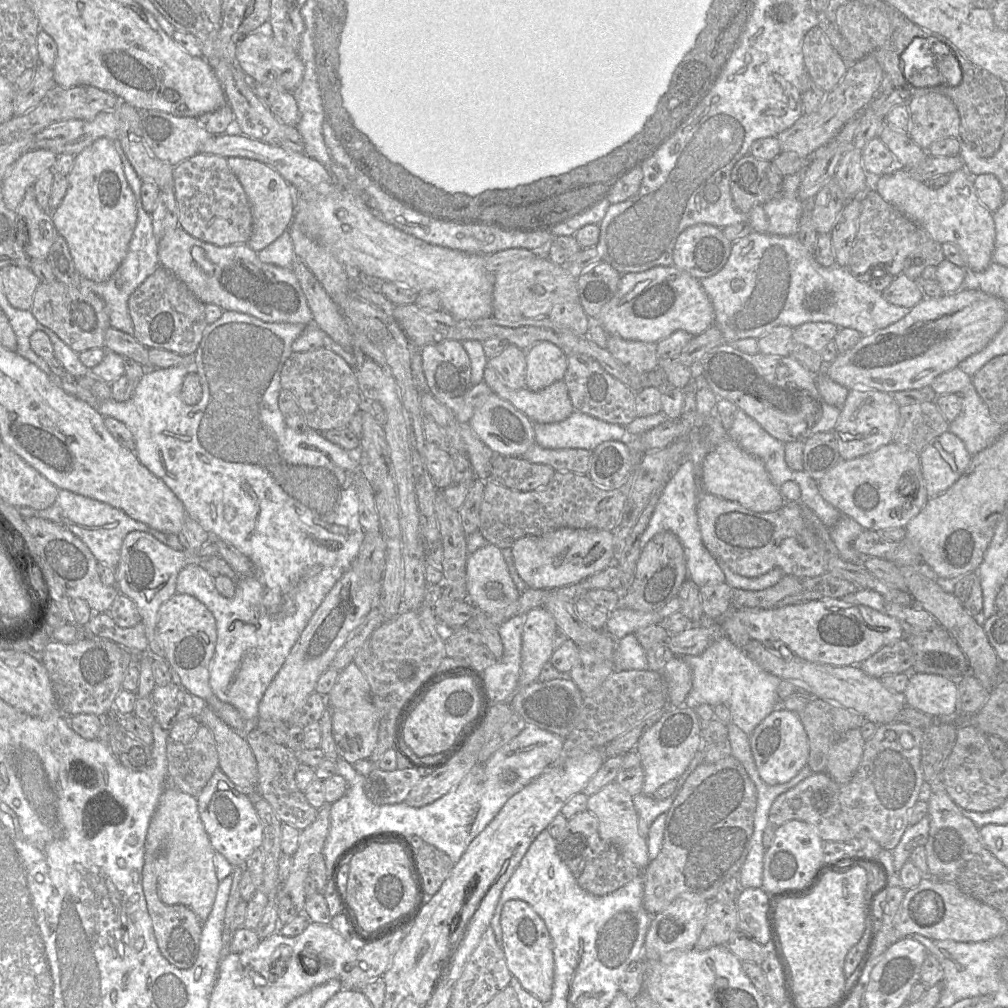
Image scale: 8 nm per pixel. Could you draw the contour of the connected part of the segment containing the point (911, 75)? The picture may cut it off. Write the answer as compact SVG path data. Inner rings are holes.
M933 36L914 39L900 58L903 76L913 87L957 86L962 80L962 70L952 50Z

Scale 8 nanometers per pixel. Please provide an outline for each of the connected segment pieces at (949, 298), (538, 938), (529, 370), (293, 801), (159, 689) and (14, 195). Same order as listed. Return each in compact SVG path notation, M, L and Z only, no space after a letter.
M960 289L940 297L922 299L897 322L862 336L850 349L839 353L826 368L827 375L846 388L875 389L894 393L921 389L946 371L958 366L968 356L982 350L1003 326L1007 316L1004 301L981 290Z
M509 900L501 913L502 948L508 969L521 986L545 1005L551 998L554 982L552 941L544 921L521 900Z
M540 341L533 344L528 349L522 349L526 352L526 387L531 391L539 391L551 385L555 381L563 380L567 369L567 355L556 345L549 341Z
M250 725L243 735L257 761L258 792L272 806L282 823L302 831L316 819L318 809L307 801L304 792L296 784L295 773L300 763L297 753L284 744L276 743L272 737L261 732L255 725Z
M173 682L156 686L151 693L151 699L155 721L165 731L170 731L178 721L186 717L198 718L200 711L207 706L201 698L193 696Z
M33 149L22 155L1 183L8 209L17 211L27 189L46 171L53 170L58 154L47 149Z

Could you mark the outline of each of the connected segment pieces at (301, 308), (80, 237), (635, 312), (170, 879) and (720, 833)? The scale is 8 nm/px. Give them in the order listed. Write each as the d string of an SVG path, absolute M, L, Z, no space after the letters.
M178 226L158 241L158 258L160 265L172 272L204 304L216 304L223 311L247 313L265 322L313 323L306 296L293 270L261 262L248 243L220 247L197 239Z
M102 137L75 156L68 174L68 189L60 206L52 210L52 220L69 246L79 274L94 282L104 282L126 257L137 221L135 196L127 182L117 142Z
M657 266L621 276L618 289L597 316L609 335L626 340L657 343L677 330L695 336L714 324L715 313L700 280L675 266Z
M167 787L160 796L145 840L145 853L156 857L158 895L167 905L189 907L203 922L213 908L219 880L214 865L215 850L199 816L197 799L175 787Z
M732 755L715 763L703 762L690 773L666 813L661 851L643 871L643 906L650 916L663 911L677 898L693 902L713 901L722 884L738 876L751 846L756 804L755 784L743 765Z

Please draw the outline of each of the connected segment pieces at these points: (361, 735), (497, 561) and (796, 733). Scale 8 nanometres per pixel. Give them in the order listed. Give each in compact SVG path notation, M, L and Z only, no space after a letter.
M354 662L340 671L335 685L327 695L327 706L332 713L332 734L339 757L352 764L369 759L378 741L378 713L372 702L369 683Z
M491 543L469 554L466 563L466 588L470 603L487 615L508 607L520 597L501 549Z
M782 706L773 710L750 736L752 755L761 779L769 785L790 781L807 765L809 740L797 713Z

